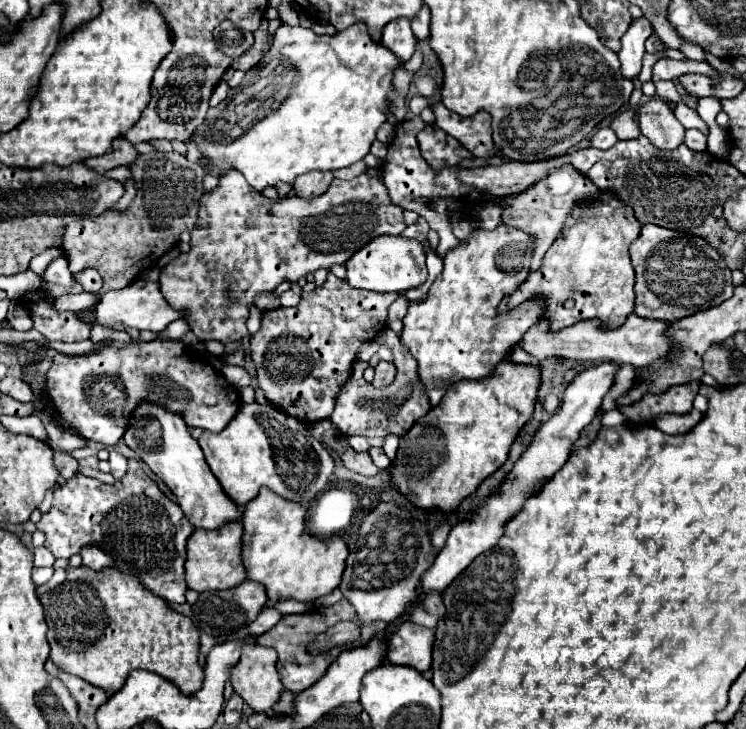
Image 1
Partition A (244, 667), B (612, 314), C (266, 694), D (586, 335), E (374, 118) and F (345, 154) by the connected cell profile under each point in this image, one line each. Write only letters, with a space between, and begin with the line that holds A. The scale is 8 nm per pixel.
A C
B
D
E F

